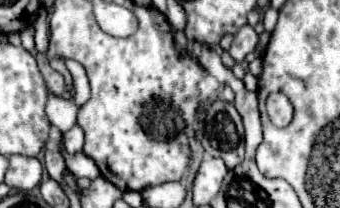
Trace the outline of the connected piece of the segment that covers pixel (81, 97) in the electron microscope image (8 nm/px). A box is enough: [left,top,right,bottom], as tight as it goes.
[65,60,89,106]

